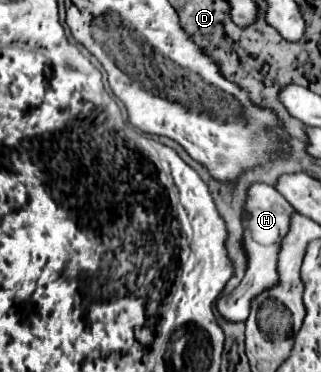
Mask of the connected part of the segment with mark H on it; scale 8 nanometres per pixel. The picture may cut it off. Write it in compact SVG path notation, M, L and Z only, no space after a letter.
M254 182L246 192L244 212L246 214L244 214L244 222L242 222L242 230L244 230L242 246L244 246L244 252L248 258L248 266L246 266L242 282L230 294L222 294L216 302L220 316L224 316L228 322L244 322L250 312L250 300L254 296L258 296L260 292L278 284L276 260L278 260L280 240L288 232L288 222L290 222L290 216L294 214L294 208L272 186Z

